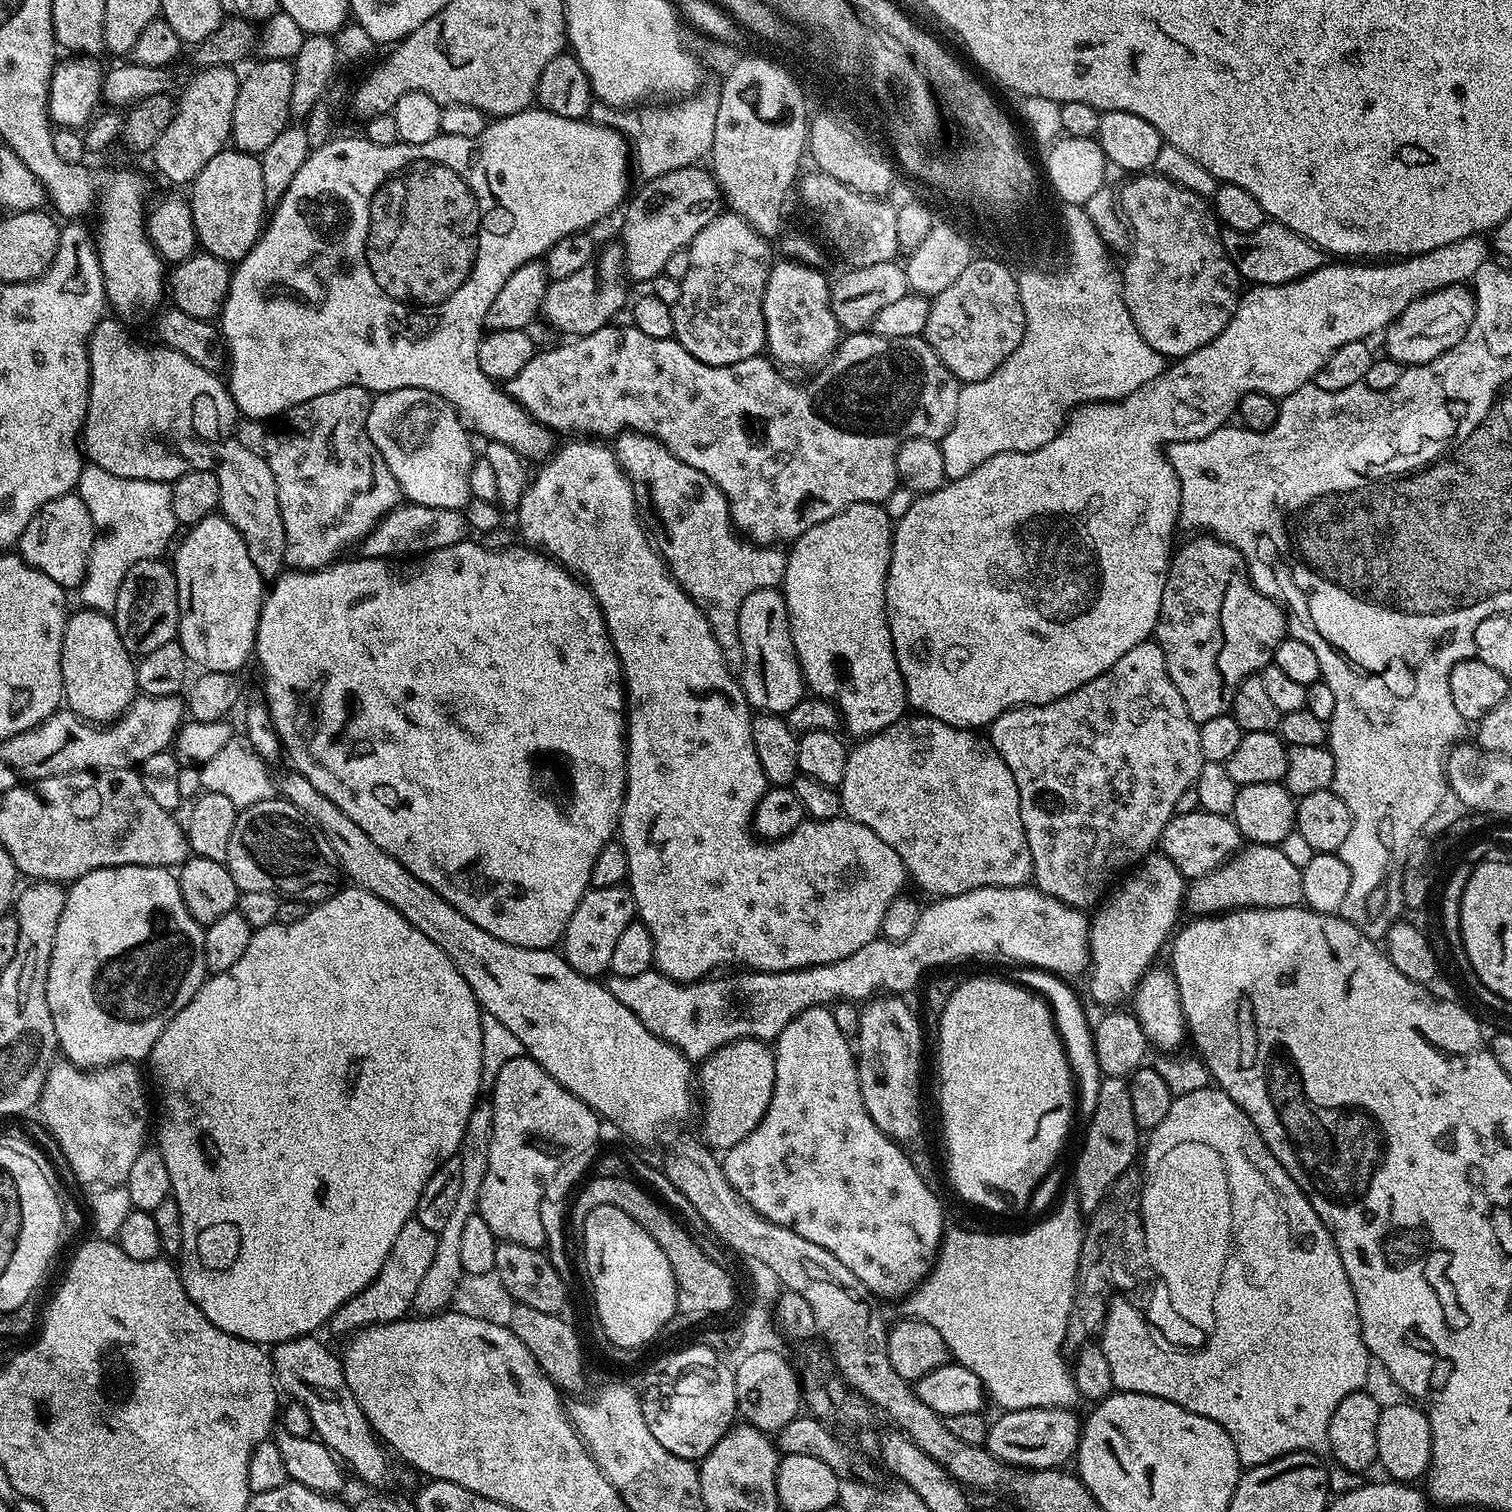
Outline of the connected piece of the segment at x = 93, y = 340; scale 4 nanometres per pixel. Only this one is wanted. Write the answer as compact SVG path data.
M116 318L99 320L88 339L90 382L88 383L88 409L86 410L84 430L82 433L83 455L87 457L91 463L102 466L102 470L106 470L118 478L130 478L131 480L171 482L178 479L182 474L193 472L194 470L213 472L218 478L222 493L222 499L218 507L219 511L235 526L238 530L238 534L242 534L242 538L248 547L250 562L254 562L254 570L258 570L258 574L265 582L275 580L286 568L284 563L284 555L286 554L286 530L282 530L282 514L278 506L278 486L274 482L274 474L270 470L268 461L264 459L263 455L254 450L247 449L246 446L239 441L237 436L238 413L236 411L236 404L232 400L232 394L228 391L227 383L225 383L221 377L219 380L219 375L217 375L216 372L211 372L202 366L198 366L198 362L190 362L190 358L186 358L186 354L178 354L178 350L170 350L163 346L151 348L148 344L139 344L119 323L123 324Z

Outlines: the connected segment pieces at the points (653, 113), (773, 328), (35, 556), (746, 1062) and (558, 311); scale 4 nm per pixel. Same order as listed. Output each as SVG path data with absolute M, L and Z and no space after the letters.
M701 91L693 94L679 102L673 103L668 108L652 108L656 106L633 106L630 108L612 108L609 104L599 102L593 103L592 109L588 112L587 119L593 124L604 124L607 128L615 128L616 131L624 135L624 139L630 145L630 156L634 161L634 172L641 177L641 181L647 182L666 174L670 170L679 168L690 168L701 163L700 160L709 155L714 142L714 122L718 114L718 102L720 101L719 91Z
M784 258L781 264L780 261L773 263L772 273L768 275L764 291L766 352L785 369L819 369L836 353L842 339L840 323L832 313L830 280L818 269L792 258Z
M69 494L46 502L46 506L42 506L36 511L30 526L26 526L26 530L20 536L18 554L30 566L34 566L38 570L42 570L42 574L54 578L54 582L58 582L65 590L76 590L84 580L90 550L95 540L96 527L90 518L90 510L86 510L86 502L82 502L79 494Z
M735 1040L710 1054L698 1068L698 1096L704 1099L704 1117L700 1120L700 1132L703 1143L717 1153L738 1146L746 1134L750 1134L762 1122L774 1094L774 1070L776 1053L763 1040Z
M619 243L608 244L605 248L603 245L592 263L582 266L582 270L574 270L570 278L549 283L544 295L543 319L548 319L550 327L565 332L568 338L594 334L594 330L602 330L613 323L615 315L629 303L628 287L623 247Z

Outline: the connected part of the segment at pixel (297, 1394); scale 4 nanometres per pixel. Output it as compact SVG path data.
M315 1335L300 1336L271 1349L272 1371L276 1373L277 1385L283 1391L285 1388L291 1399L310 1410L312 1431L332 1451L333 1456L343 1461L350 1472L352 1467L353 1474L372 1487L369 1489L383 1489L387 1485L384 1483L392 1476L392 1468L388 1465L389 1453L372 1431L366 1414L362 1414L362 1406L358 1406L358 1398L354 1398L354 1393L346 1384L341 1357L337 1353L335 1356L316 1339Z

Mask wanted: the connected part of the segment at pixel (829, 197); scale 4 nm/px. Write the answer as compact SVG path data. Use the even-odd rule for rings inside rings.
M819 170L805 171L798 180L800 200L812 220L824 231L832 248L854 268L874 266L878 262L895 261L900 247L898 246L898 218L896 208L888 205L884 198L872 194L856 192L850 186L830 178L830 174Z

